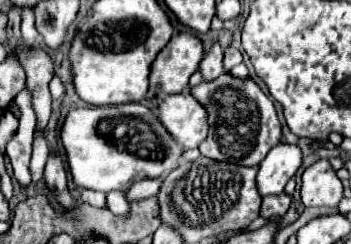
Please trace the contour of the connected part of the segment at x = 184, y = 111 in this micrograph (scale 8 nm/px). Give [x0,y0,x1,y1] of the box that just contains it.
[160,92,208,150]

